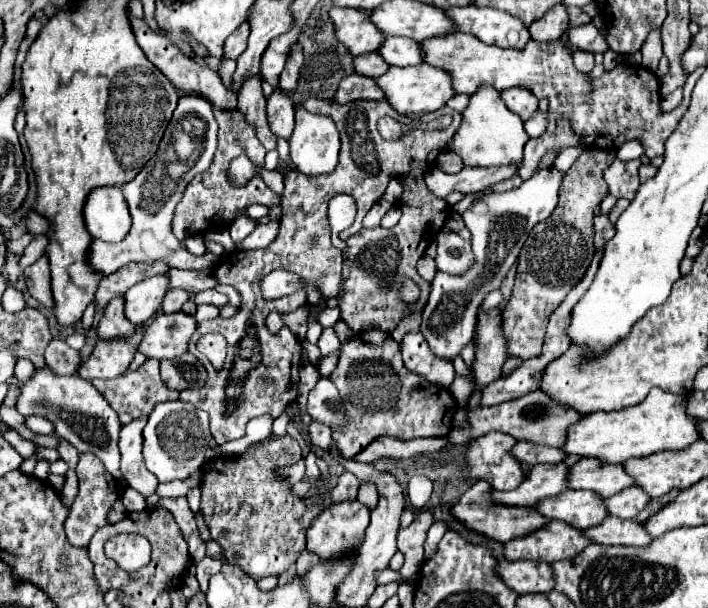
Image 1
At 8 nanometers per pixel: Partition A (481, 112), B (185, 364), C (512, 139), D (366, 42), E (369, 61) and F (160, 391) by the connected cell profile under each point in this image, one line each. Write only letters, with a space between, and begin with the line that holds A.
A C
B
D
E
F

